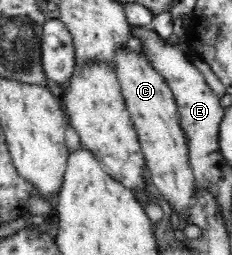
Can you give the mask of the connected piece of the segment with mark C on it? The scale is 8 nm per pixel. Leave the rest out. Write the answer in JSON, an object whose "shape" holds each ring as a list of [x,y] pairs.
{"shape":[[[127,45],[120,49],[115,73],[144,153],[148,178],[176,214],[189,214],[194,201],[194,173],[188,162],[188,143],[179,122],[177,102],[168,83],[146,61],[142,51],[136,54]]]}

